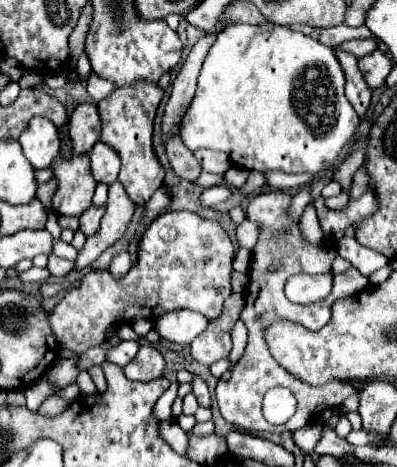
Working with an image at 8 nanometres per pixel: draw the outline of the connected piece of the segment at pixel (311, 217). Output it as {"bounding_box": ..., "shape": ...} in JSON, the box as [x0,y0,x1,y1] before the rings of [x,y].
{"bounding_box":[299,205,323,247],"shape":[[[307,205],[305,213],[301,215],[299,229],[301,229],[303,239],[305,239],[309,245],[319,247],[319,245],[323,243],[323,231],[321,231],[321,227],[319,227],[317,213],[315,213],[315,207],[313,207],[313,205]]]}

